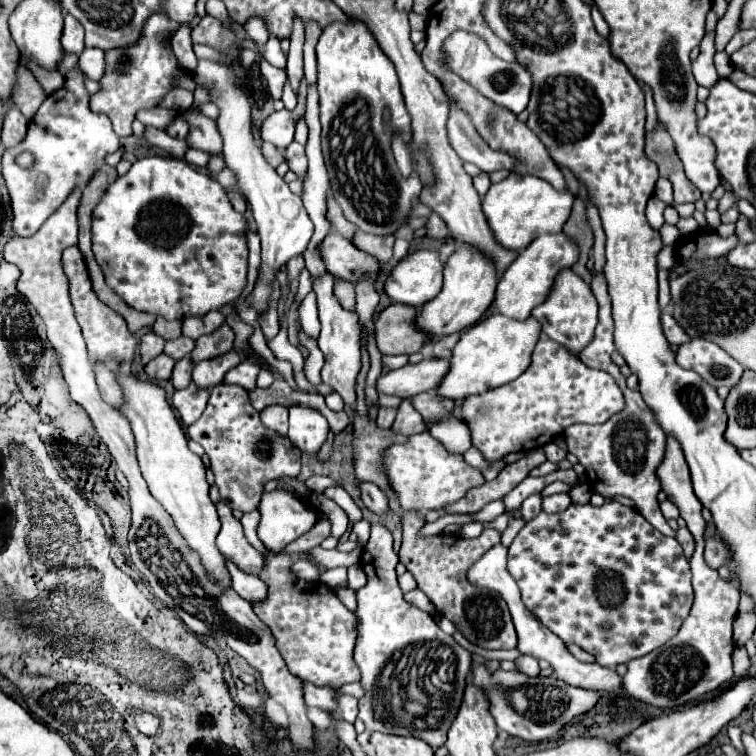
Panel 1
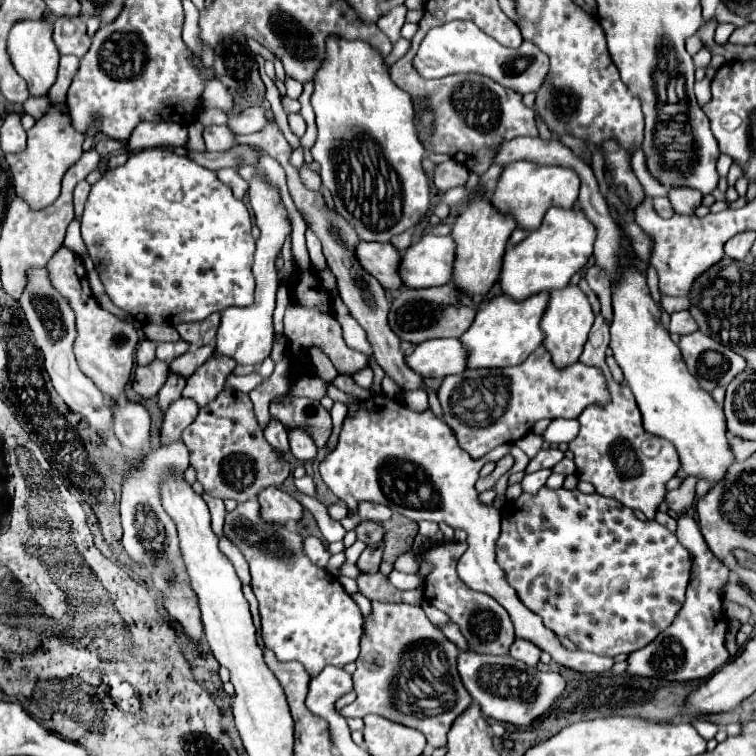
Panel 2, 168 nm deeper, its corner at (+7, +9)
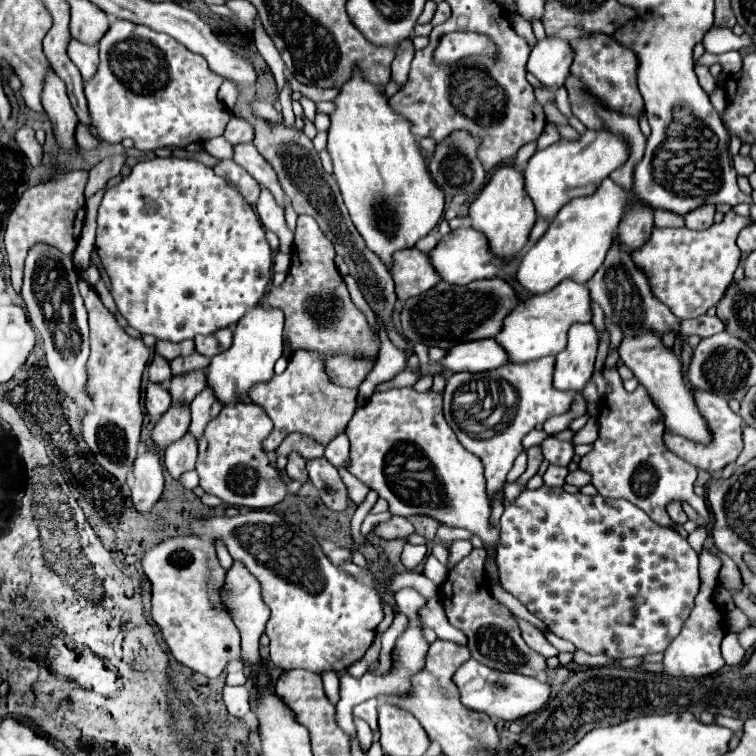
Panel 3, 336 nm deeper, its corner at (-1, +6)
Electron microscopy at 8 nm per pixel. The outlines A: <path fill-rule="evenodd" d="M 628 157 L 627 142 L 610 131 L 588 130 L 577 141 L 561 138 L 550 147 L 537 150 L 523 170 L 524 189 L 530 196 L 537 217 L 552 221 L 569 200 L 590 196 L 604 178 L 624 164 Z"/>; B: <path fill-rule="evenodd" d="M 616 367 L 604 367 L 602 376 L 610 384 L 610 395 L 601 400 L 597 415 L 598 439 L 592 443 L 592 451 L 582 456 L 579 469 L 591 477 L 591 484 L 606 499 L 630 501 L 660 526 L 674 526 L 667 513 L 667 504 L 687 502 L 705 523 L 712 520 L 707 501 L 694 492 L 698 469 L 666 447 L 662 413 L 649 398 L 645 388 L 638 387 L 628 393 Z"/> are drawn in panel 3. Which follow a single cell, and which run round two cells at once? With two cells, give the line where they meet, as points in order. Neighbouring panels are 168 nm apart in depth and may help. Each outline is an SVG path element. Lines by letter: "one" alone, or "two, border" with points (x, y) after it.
A: one
B: one

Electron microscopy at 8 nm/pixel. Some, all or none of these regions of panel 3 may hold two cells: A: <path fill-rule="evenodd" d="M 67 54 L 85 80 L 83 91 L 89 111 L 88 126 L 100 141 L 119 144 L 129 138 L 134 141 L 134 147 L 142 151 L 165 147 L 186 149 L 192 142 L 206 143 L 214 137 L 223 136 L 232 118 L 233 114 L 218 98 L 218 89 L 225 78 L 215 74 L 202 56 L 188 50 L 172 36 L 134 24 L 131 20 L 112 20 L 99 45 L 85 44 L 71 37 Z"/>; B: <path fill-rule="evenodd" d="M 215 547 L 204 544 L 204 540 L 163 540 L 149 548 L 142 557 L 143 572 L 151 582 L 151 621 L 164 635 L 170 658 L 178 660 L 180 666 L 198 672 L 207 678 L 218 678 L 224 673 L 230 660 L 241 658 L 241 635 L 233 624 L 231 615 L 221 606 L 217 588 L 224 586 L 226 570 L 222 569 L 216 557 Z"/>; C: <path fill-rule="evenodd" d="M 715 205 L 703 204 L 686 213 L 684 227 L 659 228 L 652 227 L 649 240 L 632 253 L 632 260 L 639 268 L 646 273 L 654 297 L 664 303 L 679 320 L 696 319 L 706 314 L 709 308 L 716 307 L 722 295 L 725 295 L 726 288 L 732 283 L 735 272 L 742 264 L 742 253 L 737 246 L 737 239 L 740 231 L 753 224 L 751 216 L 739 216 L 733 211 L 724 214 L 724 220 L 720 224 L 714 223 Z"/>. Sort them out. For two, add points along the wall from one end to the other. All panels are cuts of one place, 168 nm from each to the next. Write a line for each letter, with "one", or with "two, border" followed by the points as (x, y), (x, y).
A: two, border (99, 45), (97, 68), (85, 81)
B: one
C: two, border (715, 223), (703, 229), (692, 229), (685, 226)

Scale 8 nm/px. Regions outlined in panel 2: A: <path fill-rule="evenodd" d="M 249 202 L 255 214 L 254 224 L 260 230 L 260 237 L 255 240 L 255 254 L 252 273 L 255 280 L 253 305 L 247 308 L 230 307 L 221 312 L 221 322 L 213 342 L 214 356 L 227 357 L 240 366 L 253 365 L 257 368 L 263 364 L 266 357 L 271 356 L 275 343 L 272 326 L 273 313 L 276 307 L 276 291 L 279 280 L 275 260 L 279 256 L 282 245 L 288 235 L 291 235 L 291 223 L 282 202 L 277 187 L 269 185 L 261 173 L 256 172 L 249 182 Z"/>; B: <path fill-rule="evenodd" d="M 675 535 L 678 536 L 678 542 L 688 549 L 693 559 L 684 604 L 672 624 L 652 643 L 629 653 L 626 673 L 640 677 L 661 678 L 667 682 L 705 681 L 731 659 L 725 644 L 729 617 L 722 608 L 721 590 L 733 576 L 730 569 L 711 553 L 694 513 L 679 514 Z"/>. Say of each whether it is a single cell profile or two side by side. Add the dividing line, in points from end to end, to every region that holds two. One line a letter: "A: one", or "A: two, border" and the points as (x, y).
A: one
B: one

